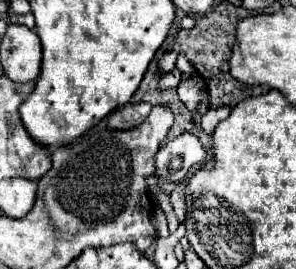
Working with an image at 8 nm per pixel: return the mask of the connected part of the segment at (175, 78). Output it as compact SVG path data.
M174 68L172 72L168 72L168 74L162 74L160 76L160 90L168 90L168 88L176 88L178 84L180 84L182 80L182 73Z

